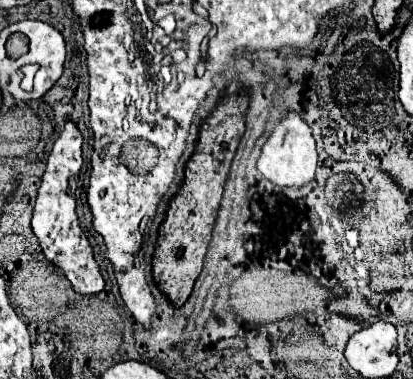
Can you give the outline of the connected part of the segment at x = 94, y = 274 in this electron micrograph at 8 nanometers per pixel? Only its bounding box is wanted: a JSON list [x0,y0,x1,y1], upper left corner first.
[31,124,105,294]

